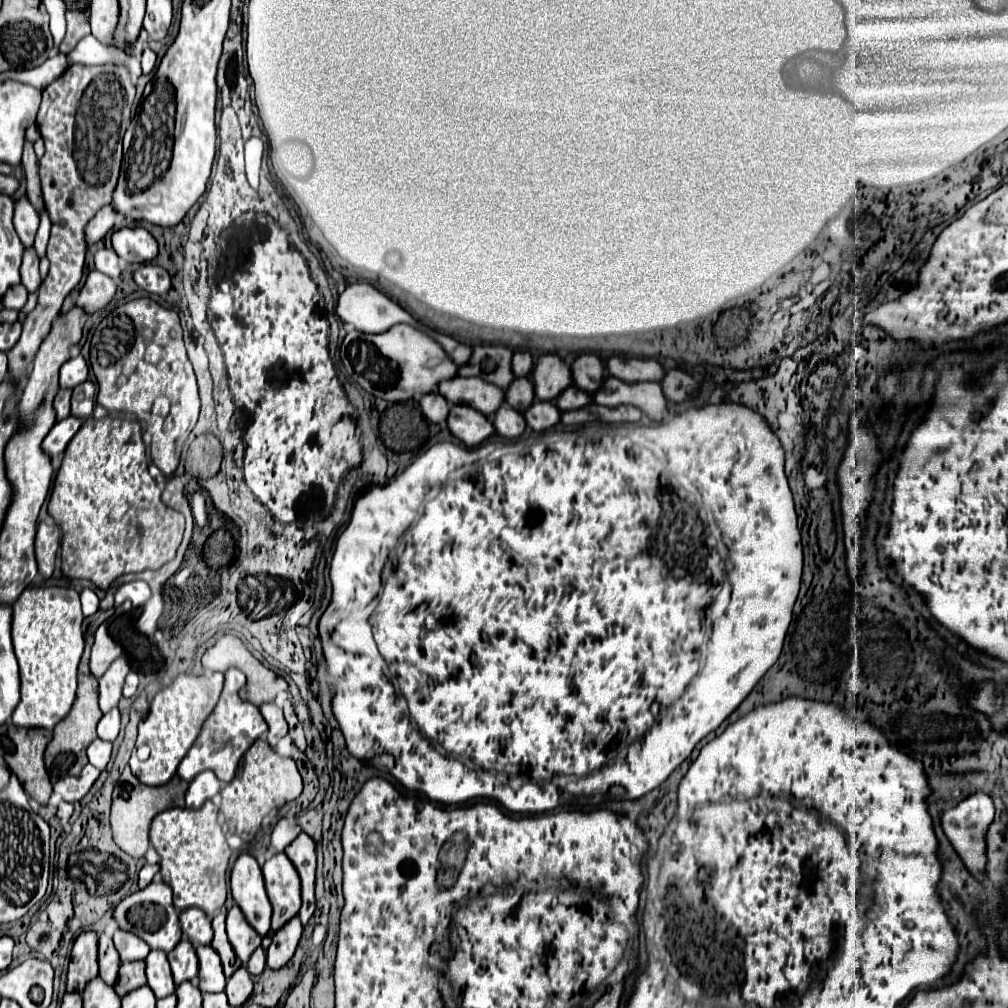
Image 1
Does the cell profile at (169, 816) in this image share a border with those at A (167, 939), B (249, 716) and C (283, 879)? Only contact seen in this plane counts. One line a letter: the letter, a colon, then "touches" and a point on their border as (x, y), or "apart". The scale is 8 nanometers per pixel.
A: touches (172, 896)
B: apart
C: apart

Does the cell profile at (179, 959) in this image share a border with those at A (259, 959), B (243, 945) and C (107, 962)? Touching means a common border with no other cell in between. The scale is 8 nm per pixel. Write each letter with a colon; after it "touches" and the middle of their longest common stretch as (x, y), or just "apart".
A: apart
B: apart
C: apart

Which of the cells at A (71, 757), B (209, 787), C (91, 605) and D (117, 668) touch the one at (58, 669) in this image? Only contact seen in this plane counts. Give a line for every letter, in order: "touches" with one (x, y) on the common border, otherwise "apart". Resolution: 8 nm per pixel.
A: touches (76, 672)
B: apart
C: touches (80, 604)
D: apart

